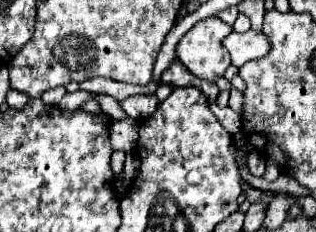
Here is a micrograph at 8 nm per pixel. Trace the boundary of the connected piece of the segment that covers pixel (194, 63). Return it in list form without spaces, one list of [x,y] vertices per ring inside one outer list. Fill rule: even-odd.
[[[207,17],[191,27],[177,45],[179,61],[199,79],[215,83],[231,65],[229,53],[223,49],[223,39],[231,27],[219,17]]]

